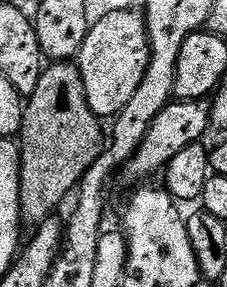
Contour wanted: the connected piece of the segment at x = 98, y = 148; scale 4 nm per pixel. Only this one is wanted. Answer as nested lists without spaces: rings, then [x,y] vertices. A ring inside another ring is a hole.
[[[75,61],[52,62],[45,65],[44,71],[40,74],[38,80],[38,88],[34,88],[32,94],[27,95],[26,105],[24,107],[24,119],[20,125],[20,133],[18,135],[18,145],[20,147],[20,220],[25,227],[35,228],[41,226],[46,219],[53,217],[57,213],[56,209],[63,204],[68,198],[68,193],[75,191],[79,187],[80,181],[86,176],[86,172],[90,168],[90,164],[94,164],[94,160],[98,160],[98,156],[104,153],[106,145],[106,130],[102,127],[101,119],[96,117],[94,112],[90,112],[90,104],[86,100],[86,88],[82,84],[82,72],[79,65]]]

